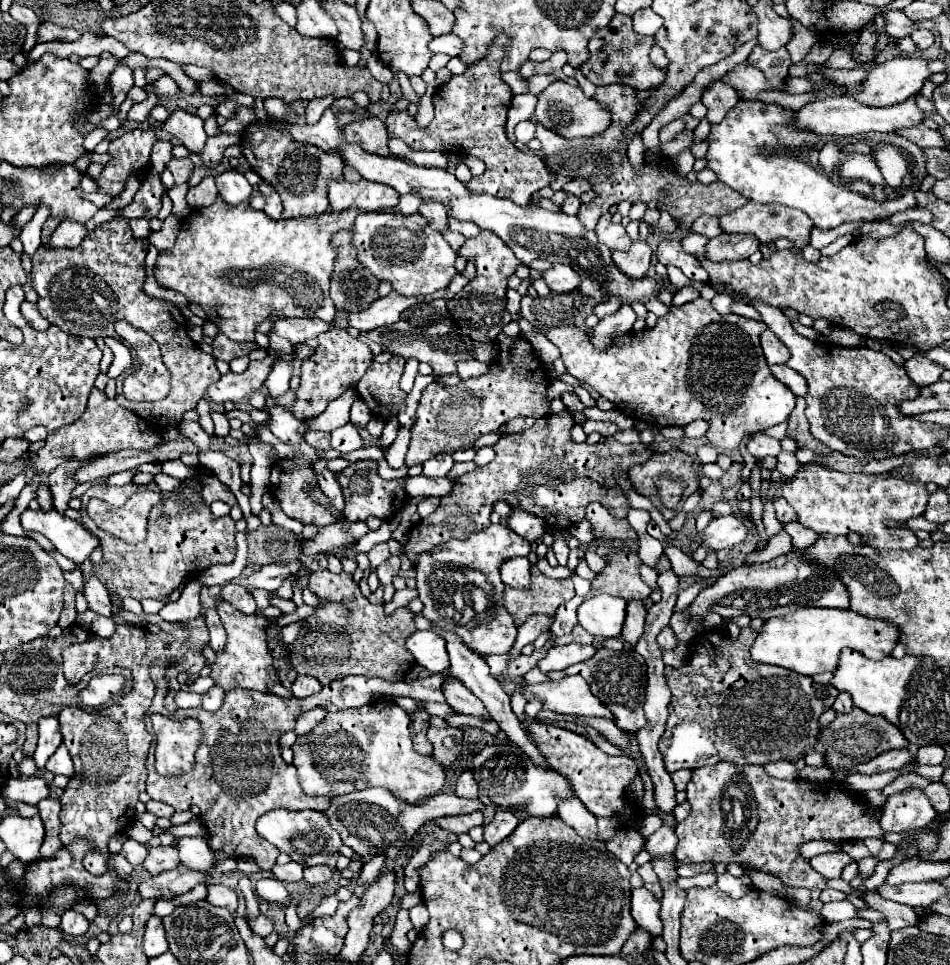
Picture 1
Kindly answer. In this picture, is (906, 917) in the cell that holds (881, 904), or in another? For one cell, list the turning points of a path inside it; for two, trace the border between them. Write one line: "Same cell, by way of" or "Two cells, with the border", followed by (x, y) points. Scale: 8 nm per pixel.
Same cell, by way of (906, 916)

